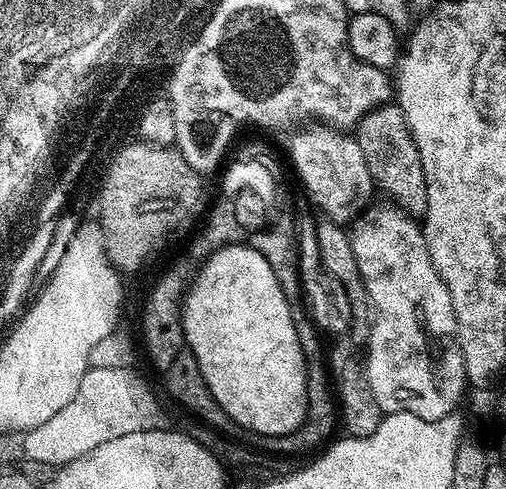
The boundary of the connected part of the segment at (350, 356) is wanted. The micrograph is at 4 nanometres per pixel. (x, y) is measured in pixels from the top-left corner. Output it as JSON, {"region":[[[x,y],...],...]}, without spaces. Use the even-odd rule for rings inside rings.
{"region":[[[332,221],[317,223],[317,236],[319,237],[319,257],[323,261],[323,269],[331,273],[343,285],[347,293],[347,301],[351,301],[351,313],[354,320],[347,332],[347,337],[340,340],[341,343],[333,351],[333,367],[331,363],[331,379],[335,384],[335,395],[339,400],[339,419],[346,427],[348,434],[355,439],[362,439],[375,429],[379,429],[383,412],[381,406],[375,401],[375,393],[369,388],[369,378],[365,375],[362,364],[357,364],[357,354],[362,354],[363,348],[368,344],[369,332],[371,330],[368,322],[364,323],[361,318],[370,314],[371,304],[367,285],[363,285],[363,277],[359,271],[359,261],[353,252],[353,240],[350,232],[340,223]]]}

